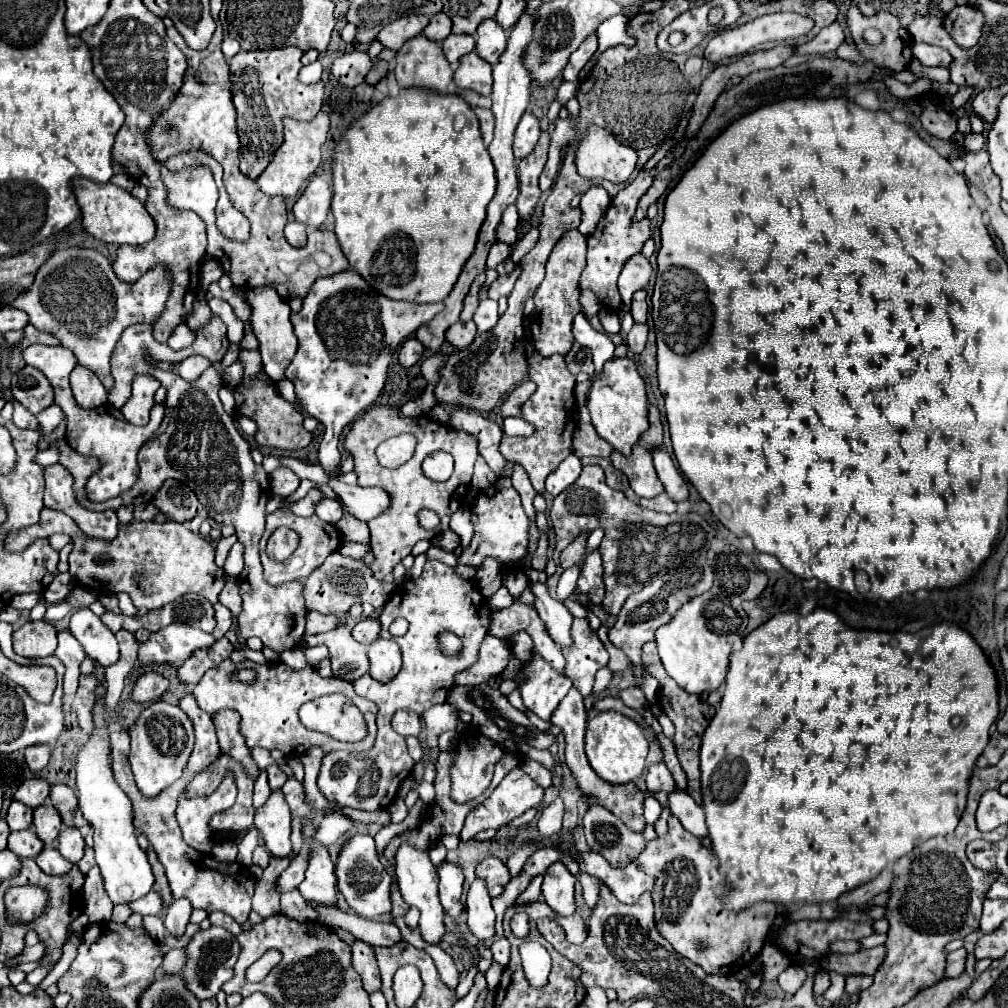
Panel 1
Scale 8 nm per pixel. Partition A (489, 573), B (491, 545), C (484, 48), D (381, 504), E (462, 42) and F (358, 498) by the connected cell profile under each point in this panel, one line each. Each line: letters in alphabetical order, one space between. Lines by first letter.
A
B
C
D F
E

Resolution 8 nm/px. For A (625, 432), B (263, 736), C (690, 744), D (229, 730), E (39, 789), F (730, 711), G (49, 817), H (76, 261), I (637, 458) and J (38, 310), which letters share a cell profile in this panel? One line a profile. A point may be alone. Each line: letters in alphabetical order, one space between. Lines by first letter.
A
B
C
D
E
F
G
H J
I

